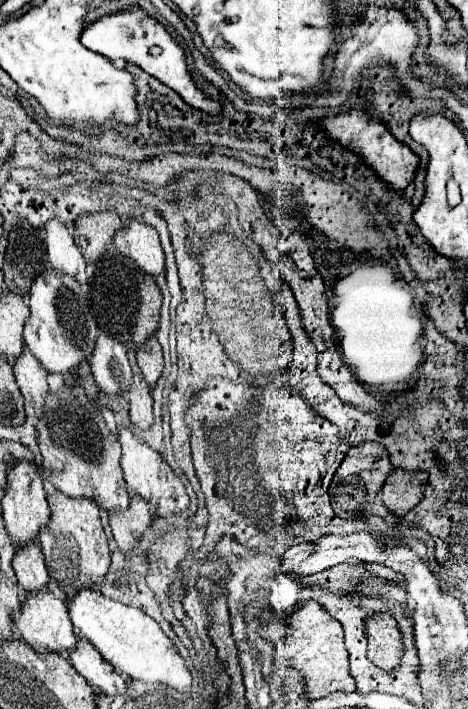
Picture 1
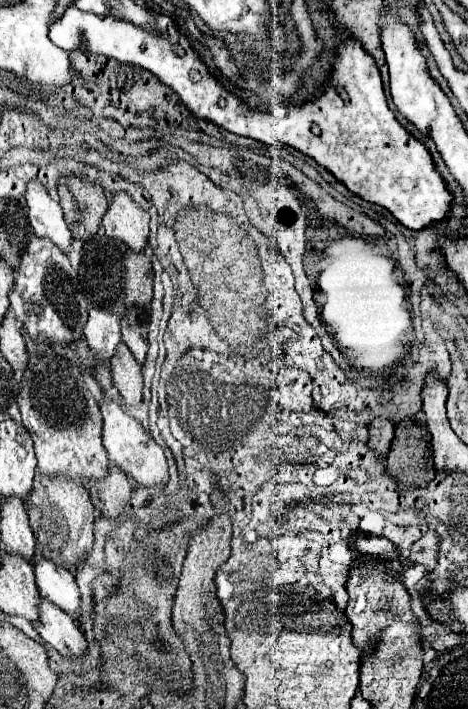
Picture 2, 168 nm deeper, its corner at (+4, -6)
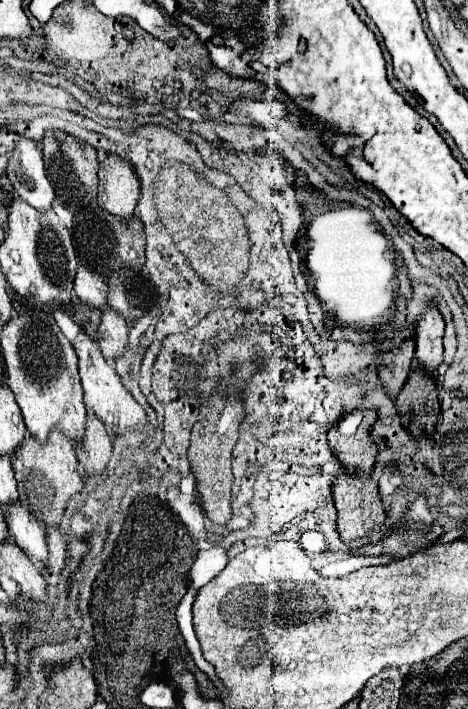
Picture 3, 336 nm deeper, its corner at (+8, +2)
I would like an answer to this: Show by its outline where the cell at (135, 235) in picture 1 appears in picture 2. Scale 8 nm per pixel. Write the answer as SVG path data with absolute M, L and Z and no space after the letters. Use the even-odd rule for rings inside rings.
M117 192L103 216L103 228L107 236L125 242L135 252L141 252L149 238L149 214L127 192Z

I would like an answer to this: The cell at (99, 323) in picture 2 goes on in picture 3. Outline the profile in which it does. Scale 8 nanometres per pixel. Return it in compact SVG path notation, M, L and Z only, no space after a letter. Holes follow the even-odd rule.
M79 266L77 276L75 276L75 292L83 304L87 304L93 310L103 312L107 306L107 284L103 278L89 268Z

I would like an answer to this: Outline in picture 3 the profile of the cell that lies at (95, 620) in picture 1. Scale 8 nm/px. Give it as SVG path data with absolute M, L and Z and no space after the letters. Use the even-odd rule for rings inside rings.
M13 504L7 508L7 524L11 528L11 542L15 542L27 558L31 558L41 572L49 566L49 546L45 538L45 530L39 522L23 510L21 504Z

